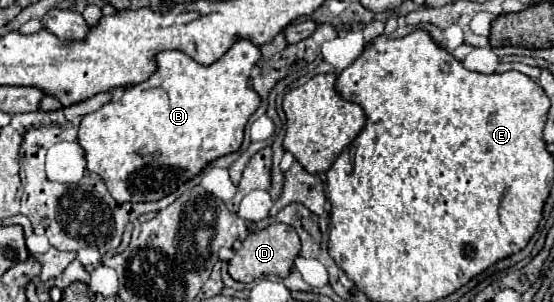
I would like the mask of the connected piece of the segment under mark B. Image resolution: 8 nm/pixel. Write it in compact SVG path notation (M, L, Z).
M237 41L219 61L205 67L181 51L163 51L155 55L157 71L143 83L125 89L119 101L103 105L99 111L83 117L79 127L79 145L85 151L87 169L97 173L109 193L119 203L159 201L173 193L179 183L195 177L211 161L235 153L241 147L249 117L259 107L259 95L249 89L249 71L259 61L261 51L251 41Z

